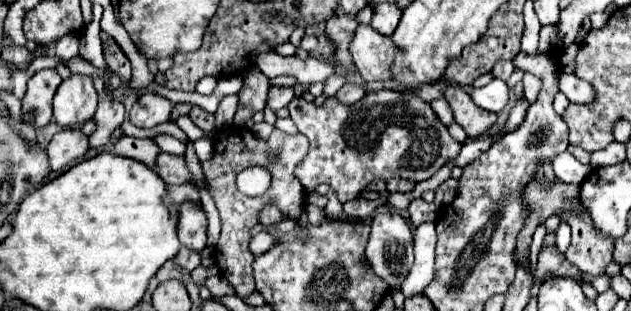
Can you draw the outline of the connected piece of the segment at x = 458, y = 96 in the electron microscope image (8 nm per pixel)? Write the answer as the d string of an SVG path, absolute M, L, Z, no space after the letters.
M448 84L446 92L444 92L452 112L454 112L454 120L464 128L464 132L468 134L468 138L478 138L480 134L488 132L488 128L496 122L496 114L494 112L486 112L480 110L470 94L458 86L458 84Z

